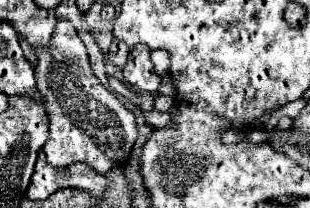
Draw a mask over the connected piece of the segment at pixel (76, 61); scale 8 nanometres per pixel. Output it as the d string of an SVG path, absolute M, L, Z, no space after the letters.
M58 18L50 44L44 48L32 46L32 52L36 54L34 76L50 118L50 138L42 148L48 164L68 166L84 162L98 174L106 174L120 166L120 160L130 156L132 144L138 136L136 120L134 114L126 110L124 104L92 74L84 42L76 34L72 22Z

